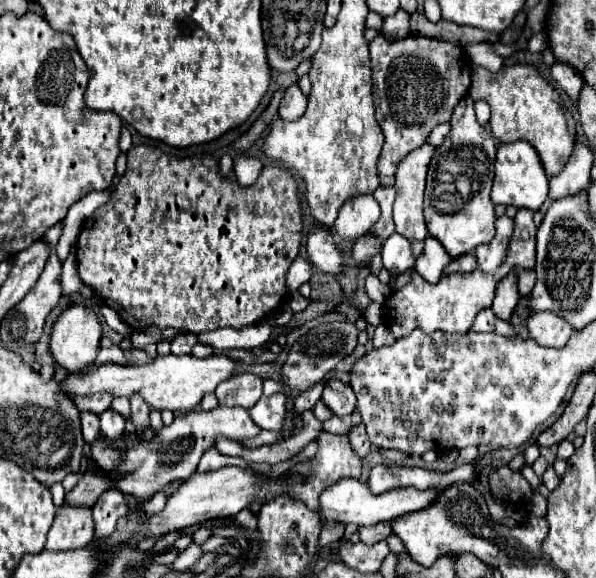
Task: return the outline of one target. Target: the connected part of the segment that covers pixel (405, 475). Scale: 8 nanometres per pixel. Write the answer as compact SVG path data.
M384 461L370 471L368 487L372 493L384 493L388 489L396 487L416 487L416 489L426 489L432 485L446 485L446 473L438 471L424 471L420 467L404 467L396 465L392 461Z

